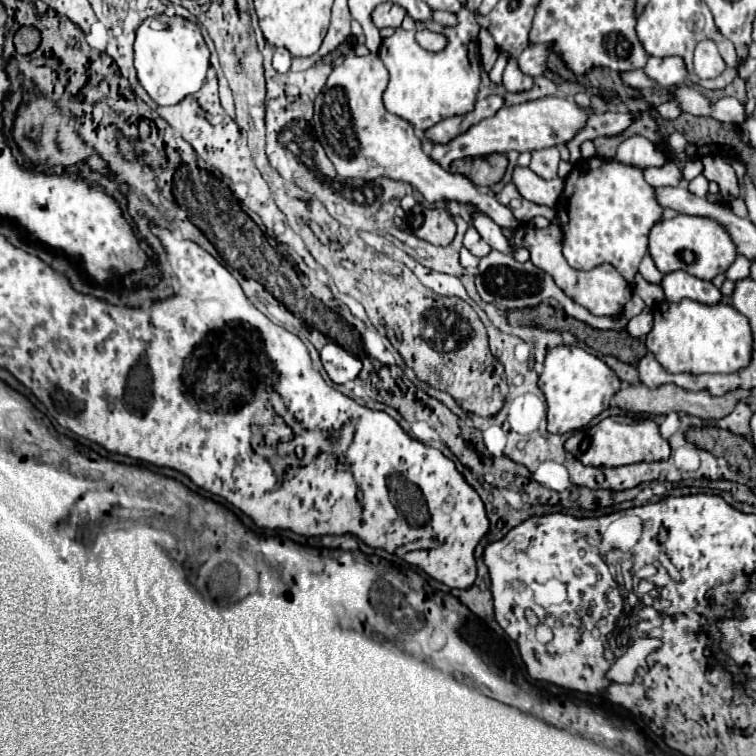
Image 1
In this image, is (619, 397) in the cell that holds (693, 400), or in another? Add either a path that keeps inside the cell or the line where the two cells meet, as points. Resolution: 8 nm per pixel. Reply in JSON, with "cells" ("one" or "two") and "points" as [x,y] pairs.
{"cells":"one","points":[[656,395]]}

